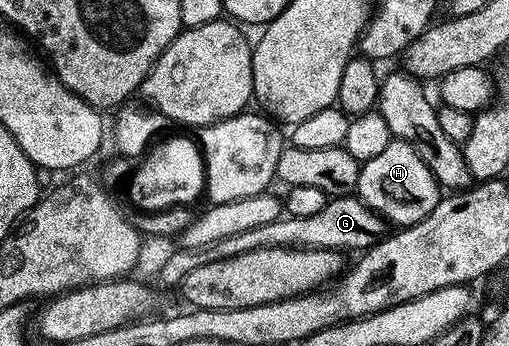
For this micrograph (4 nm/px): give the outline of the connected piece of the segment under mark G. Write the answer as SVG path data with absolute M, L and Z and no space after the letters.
M356 195L332 197L326 201L323 210L318 214L309 216L285 216L273 220L265 226L255 227L241 234L231 235L220 239L205 248L177 248L161 268L158 281L167 286L176 287L180 285L187 273L196 267L205 266L210 262L226 260L229 257L238 256L248 250L275 247L316 247L331 248L334 250L367 250L382 237L387 230L386 221L378 217L372 209L366 207Z

